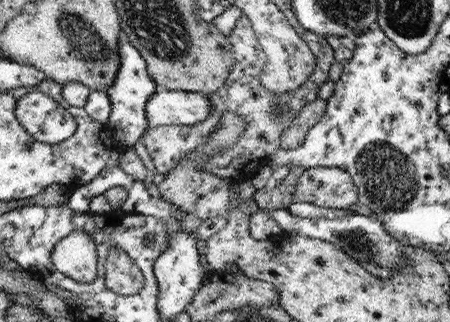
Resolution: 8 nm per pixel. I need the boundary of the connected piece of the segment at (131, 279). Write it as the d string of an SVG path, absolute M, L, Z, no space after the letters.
M109 248L105 260L105 283L122 296L136 294L145 283L139 266L121 248Z

